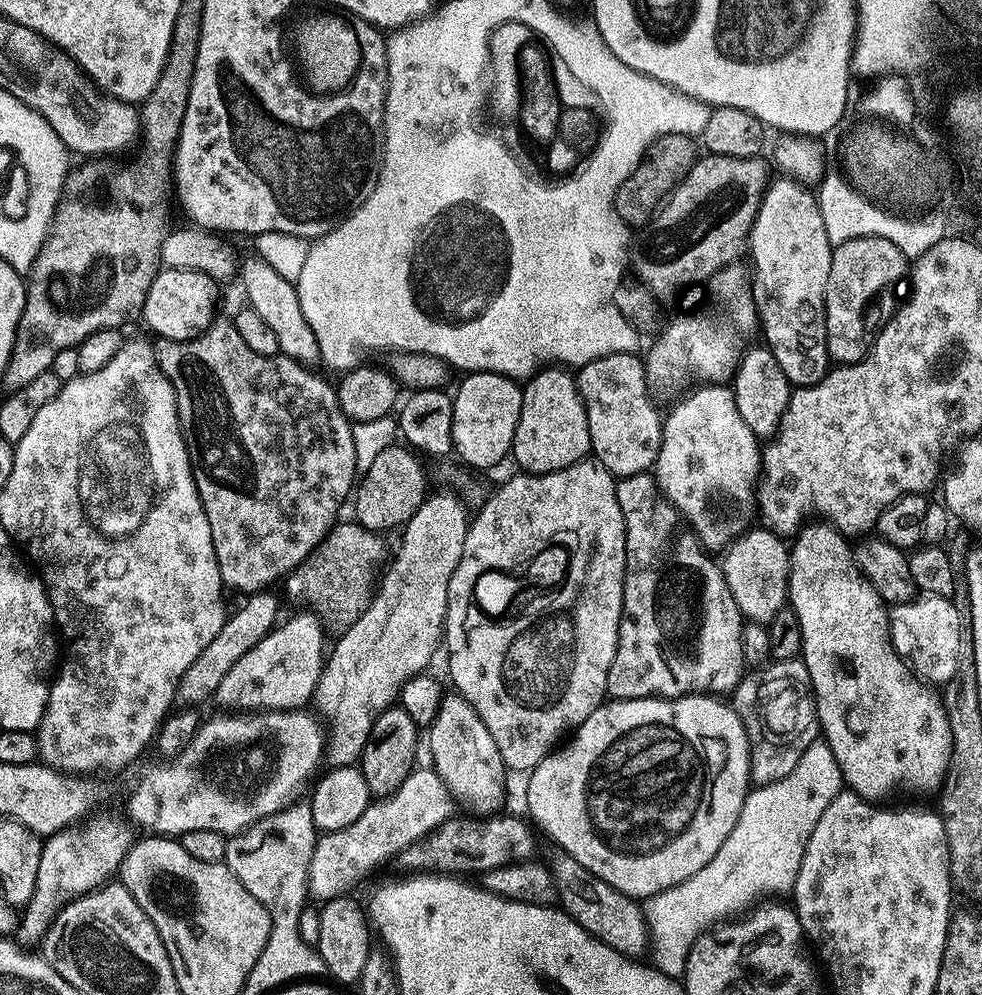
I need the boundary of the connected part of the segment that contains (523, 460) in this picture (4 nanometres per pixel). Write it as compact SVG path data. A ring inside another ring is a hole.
M549 366L541 368L535 376L531 377L523 385L524 393L522 394L522 414L518 418L518 430L514 430L514 442L512 443L512 451L510 453L511 459L516 459L517 469L523 470L528 474L543 474L546 472L553 472L554 470L562 470L566 466L570 466L574 462L585 459L592 452L592 439L590 438L590 426L588 425L588 411L584 409L584 401L580 399L580 390L578 387L578 380L575 375L571 376L571 371L565 370L560 366Z

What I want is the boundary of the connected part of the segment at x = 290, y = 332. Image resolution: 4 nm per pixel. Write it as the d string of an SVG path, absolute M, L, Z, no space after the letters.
M259 258L252 260L244 270L244 292L248 295L247 303L254 310L258 310L258 314L262 314L262 318L270 325L270 330L274 330L274 338L278 338L278 346L283 355L296 360L309 370L315 369L315 364L321 363L318 338L314 338L314 330L310 330L306 314L302 314L295 283L278 274L277 270L272 269L266 261Z

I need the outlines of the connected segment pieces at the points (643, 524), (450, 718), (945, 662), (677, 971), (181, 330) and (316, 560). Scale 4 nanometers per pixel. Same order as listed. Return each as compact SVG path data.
M651 471L619 477L616 493L624 519L626 566L618 646L614 662L610 662L607 695L617 700L646 700L731 693L746 675L743 652L746 621L738 610L738 602L734 602L734 594L730 594L730 586L726 586L723 567L717 561L715 564L704 545L686 530L680 513L664 499Z
M458 694L447 695L440 715L427 729L428 748L432 751L431 767L440 775L449 795L465 813L477 818L497 815L504 804L504 759L490 738L490 730L478 718L474 706Z
M921 595L909 604L891 609L892 644L925 681L947 685L956 675L956 659L966 639L966 620L956 603L946 596Z
M827 742L809 746L802 758L798 758L798 766L794 766L794 770L786 774L786 778L778 778L778 782L770 782L761 788L753 787L742 806L742 814L738 814L738 822L734 822L734 830L730 830L730 838L726 838L726 842L718 846L718 854L714 854L714 858L710 858L710 862L706 862L706 866L702 866L702 870L698 870L694 878L686 878L686 882L670 886L670 890L649 896L643 905L650 956L652 952L650 960L654 967L667 976L683 977L688 951L705 932L721 922L731 921L747 913L765 898L780 898L783 892L784 895L791 893L810 834L814 834L814 826L818 826L822 810L826 810L826 806L834 802L834 798L844 787L844 776Z
M164 268L157 271L154 282L144 299L142 317L153 332L153 337L161 340L193 340L200 336L217 319L217 281L198 270L174 270Z
M359 522L333 524L331 530L324 535L324 541L315 548L312 553L302 561L293 572L288 573L282 587L288 591L288 596L297 604L297 609L307 610L315 616L321 629L328 634L339 634L350 630L354 622L363 614L370 600L370 588L368 592L368 564L372 564L379 558L382 548L381 537L369 528L363 528Z

